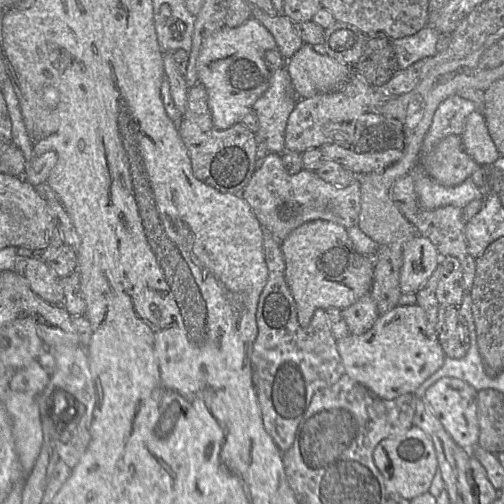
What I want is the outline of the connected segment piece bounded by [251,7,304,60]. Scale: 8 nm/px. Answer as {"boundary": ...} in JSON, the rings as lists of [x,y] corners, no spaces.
{"boundary":[[[253,7],[251,18],[260,22],[271,33],[276,49],[285,60],[290,59],[304,44],[295,31],[294,23],[282,14],[269,16]]]}

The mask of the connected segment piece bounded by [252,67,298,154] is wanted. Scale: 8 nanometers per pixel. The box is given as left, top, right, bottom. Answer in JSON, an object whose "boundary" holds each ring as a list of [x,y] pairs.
{"boundary":[[[286,68],[270,72],[267,90],[252,106],[259,124],[257,139],[265,143],[268,152],[282,154],[285,151],[285,129],[297,100]]]}

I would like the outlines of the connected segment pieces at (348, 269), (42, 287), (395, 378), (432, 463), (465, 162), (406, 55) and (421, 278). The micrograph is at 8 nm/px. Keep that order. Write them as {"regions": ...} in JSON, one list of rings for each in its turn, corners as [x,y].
{"regions":[[[[315,220],[294,229],[281,242],[281,251],[285,261],[285,278],[296,303],[297,320],[301,327],[307,327],[316,309],[338,308],[343,310],[362,296],[370,293],[374,277],[374,257],[358,253],[347,229],[325,220]]],[[[17,256],[14,272],[22,277],[30,289],[41,299],[53,305],[62,305],[63,290],[60,278],[47,263],[35,257]]],[[[397,305],[380,315],[372,328],[362,335],[348,334],[337,341],[345,373],[367,387],[374,394],[386,400],[393,400],[401,395],[414,392],[438,371],[445,359],[437,332],[428,321],[425,311],[418,305]]],[[[414,425],[403,435],[380,441],[373,451],[373,460],[384,478],[387,493],[400,495],[409,501],[429,491],[438,470],[432,440],[422,429]]],[[[450,134],[423,157],[427,174],[443,186],[457,186],[481,167],[464,150],[461,137]]],[[[425,26],[413,35],[392,40],[400,70],[435,56],[439,39],[440,34],[434,28]]],[[[419,234],[405,243],[399,286],[402,294],[416,293],[440,262],[440,255],[432,242]]]]}

